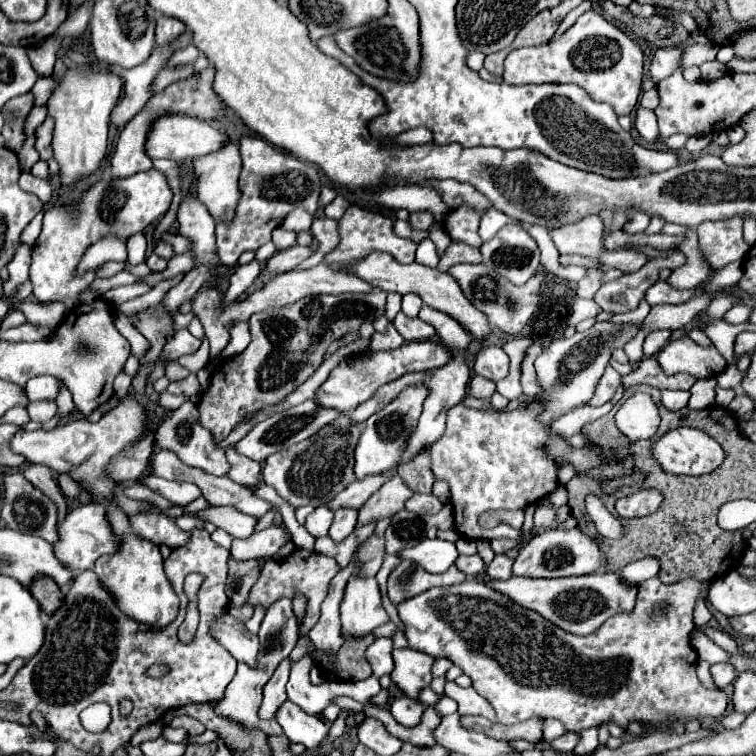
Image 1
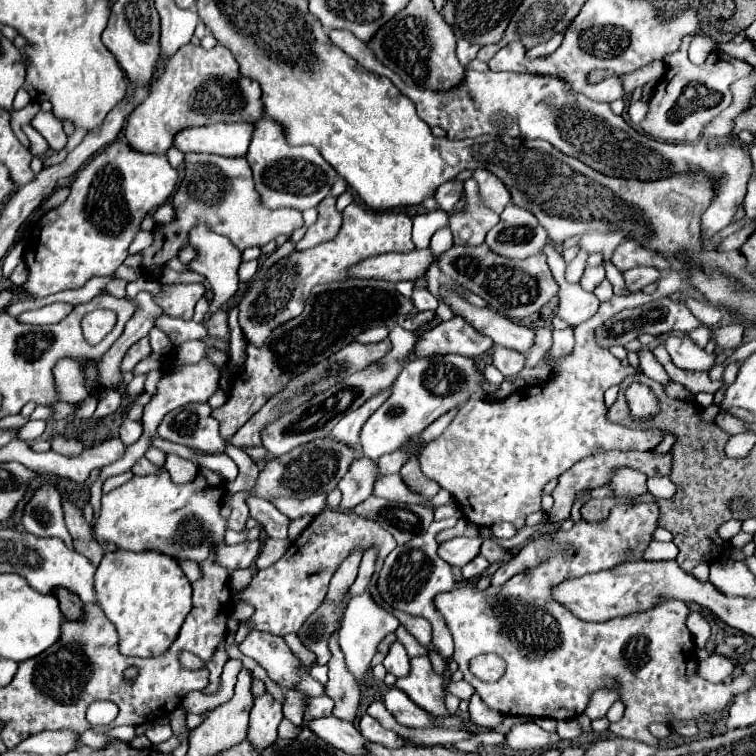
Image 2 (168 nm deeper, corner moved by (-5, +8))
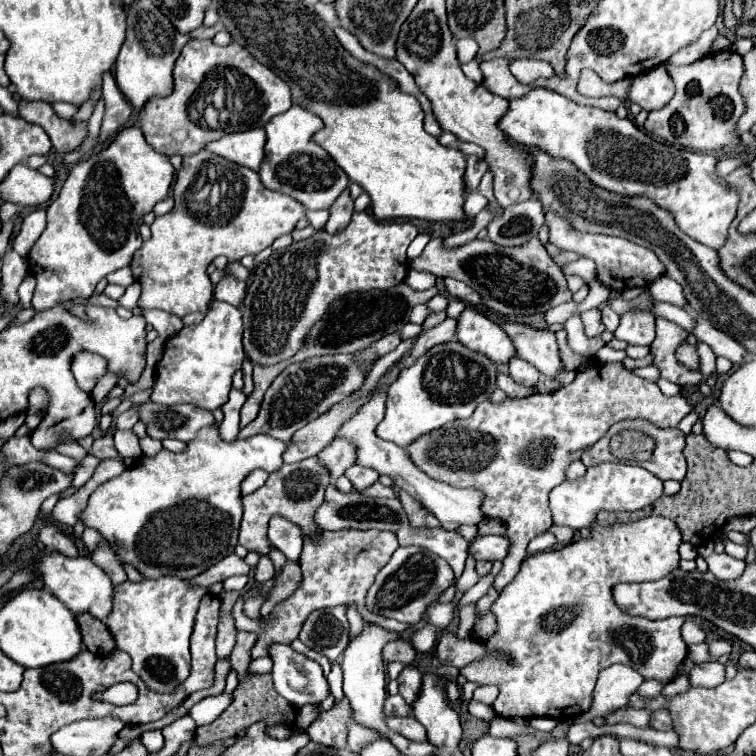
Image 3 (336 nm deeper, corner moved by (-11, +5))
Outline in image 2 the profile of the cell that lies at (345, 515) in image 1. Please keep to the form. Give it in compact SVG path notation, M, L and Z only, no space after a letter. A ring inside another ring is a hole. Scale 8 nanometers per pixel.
M368 457L354 459L354 463L350 463L346 477L342 477L342 481L338 483L338 487L342 491L342 507L350 509L350 507L356 507L358 503L362 503L364 499L368 499L372 495L376 477L378 477L376 461L372 461Z

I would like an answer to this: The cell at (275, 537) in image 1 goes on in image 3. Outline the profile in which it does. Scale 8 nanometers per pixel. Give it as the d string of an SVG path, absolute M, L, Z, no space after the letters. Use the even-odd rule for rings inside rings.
M230 554L224 560L220 560L218 564L214 564L212 568L208 568L206 572L202 572L200 576L192 578L190 582L206 588L206 586L210 586L214 582L222 582L234 574L248 574L248 572L250 572L250 566L246 564L246 560L236 554Z

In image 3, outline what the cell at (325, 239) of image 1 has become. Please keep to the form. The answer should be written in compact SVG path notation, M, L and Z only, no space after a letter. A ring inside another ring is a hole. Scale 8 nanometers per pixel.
M316 210L316 212L306 212L306 218L310 220L310 224L316 228L316 230L320 230L324 224L326 224L326 220L328 220L328 212L326 210Z

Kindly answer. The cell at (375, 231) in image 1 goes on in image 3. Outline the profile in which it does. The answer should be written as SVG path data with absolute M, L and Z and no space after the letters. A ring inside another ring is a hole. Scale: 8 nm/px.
M354 212L348 228L338 234L314 232L308 240L294 242L284 250L274 252L268 260L260 262L248 280L248 292L244 298L244 350L256 364L272 366L294 356L300 350L308 328L324 316L328 304L350 292L362 292L372 288L390 288L400 284L408 276L406 250L418 236L418 228L410 222L380 222L366 212Z

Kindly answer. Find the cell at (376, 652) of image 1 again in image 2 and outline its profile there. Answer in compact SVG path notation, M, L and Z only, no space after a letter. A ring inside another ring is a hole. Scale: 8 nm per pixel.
M394 643L390 647L390 653L384 659L384 667L388 673L392 673L394 677L406 677L410 673L410 659L406 649L402 647L402 643Z

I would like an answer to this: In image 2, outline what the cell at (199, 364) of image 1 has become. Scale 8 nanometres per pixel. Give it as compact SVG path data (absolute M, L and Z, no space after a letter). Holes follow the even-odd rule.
M198 225L198 227L194 227L194 229L190 231L190 245L192 245L192 247L196 249L196 253L198 253L198 257L190 263L190 269L202 273L202 275L208 279L208 283L210 283L210 287L212 287L212 293L214 293L214 299L212 299L208 313L203 321L206 323L210 315L216 312L216 309L220 309L228 299L232 299L234 293L238 291L238 265L242 263L242 261L240 261L240 251L238 251L226 237L208 231L206 225Z

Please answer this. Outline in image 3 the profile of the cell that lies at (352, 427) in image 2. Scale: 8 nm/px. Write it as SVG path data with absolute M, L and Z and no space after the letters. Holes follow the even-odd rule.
M334 438L320 454L320 460L324 460L326 468L332 472L332 478L344 474L346 468L350 468L356 462L356 446L346 438Z

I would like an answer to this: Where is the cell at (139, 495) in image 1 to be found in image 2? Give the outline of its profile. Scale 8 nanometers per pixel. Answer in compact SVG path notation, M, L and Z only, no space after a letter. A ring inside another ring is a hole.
M126 471L126 473L122 473L122 475L114 475L114 477L108 477L108 479L102 483L102 493L108 493L108 491L112 491L112 489L120 487L122 483L130 481L132 477L134 477L134 475L132 475L130 471Z

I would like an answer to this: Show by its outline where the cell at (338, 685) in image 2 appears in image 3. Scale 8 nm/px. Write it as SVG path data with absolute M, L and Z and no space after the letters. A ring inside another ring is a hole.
M346 698L336 702L328 712L320 712L320 716L310 724L308 734L312 740L324 746L346 746L348 724L352 722L352 706Z

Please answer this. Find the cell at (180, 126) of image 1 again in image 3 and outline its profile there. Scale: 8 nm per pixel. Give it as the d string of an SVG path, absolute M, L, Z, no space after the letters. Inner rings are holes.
M254 128L246 132L224 134L220 140L210 142L206 150L258 172L260 162L264 158L264 144L266 144L264 128Z

